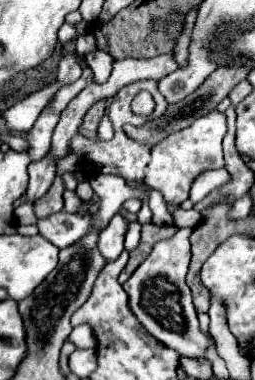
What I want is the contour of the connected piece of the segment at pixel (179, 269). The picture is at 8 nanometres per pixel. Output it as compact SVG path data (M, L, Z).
M181 228L173 238L161 240L153 246L145 262L123 284L129 296L129 308L141 326L157 338L163 346L177 350L183 356L201 358L209 346L209 338L201 334L197 312L191 302L191 292L185 284L185 274L191 259L190 236L192 228Z

